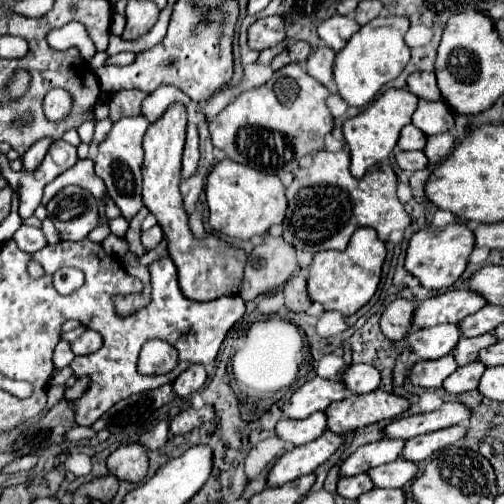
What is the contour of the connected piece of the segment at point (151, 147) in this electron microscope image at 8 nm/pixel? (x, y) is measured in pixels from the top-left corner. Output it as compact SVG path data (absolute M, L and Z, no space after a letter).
M173 104L163 118L149 126L143 138L143 204L157 218L157 224L163 228L167 252L177 266L179 288L185 298L193 302L209 302L221 296L237 296L243 280L243 266L247 260L245 250L231 246L215 234L205 234L203 238L197 238L189 228L189 214L183 206L183 196L179 192L185 128L187 114L181 104Z

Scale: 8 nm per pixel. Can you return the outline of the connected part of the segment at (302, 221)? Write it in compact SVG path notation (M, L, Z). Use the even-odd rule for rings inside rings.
M319 150L319 152L313 156L311 166L301 168L301 170L297 172L295 180L291 182L291 186L287 188L287 202L289 202L289 206L287 206L287 216L285 216L285 220L283 220L283 240L285 240L287 244L291 244L295 250L307 250L307 252L313 252L313 254L315 254L315 252L321 252L321 250L345 250L347 244L349 244L349 240L351 240L351 234L353 234L357 228L361 228L361 226L369 226L369 228L377 230L379 240L387 240L391 232L395 232L395 230L405 230L405 228L411 224L411 216L405 212L405 206L403 206L401 200L397 198L397 176L395 176L393 168L391 168L389 164L377 164L377 166L373 166L373 168L369 170L369 174L365 174L365 178L355 180L355 178L351 176L351 172L349 172L349 154L343 154L343 152L347 152L347 150L341 150L341 152Z

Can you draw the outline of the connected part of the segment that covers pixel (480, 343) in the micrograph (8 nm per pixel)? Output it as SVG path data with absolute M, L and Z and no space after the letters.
M493 332L475 336L475 338L461 338L459 346L453 350L453 356L457 358L459 366L465 366L465 364L477 360L479 350L483 350L483 348L487 348L491 344L497 344L497 342L499 342L499 338Z

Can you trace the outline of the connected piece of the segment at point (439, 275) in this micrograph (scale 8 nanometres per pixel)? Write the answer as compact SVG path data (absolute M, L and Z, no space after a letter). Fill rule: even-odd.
M451 224L443 230L421 230L417 234L413 234L409 248L407 248L407 256L405 256L405 270L419 278L421 286L427 290L441 290L441 288L449 288L453 286L465 266L467 266L467 256L471 254L475 246L475 238L473 232L467 226L459 226L459 224Z

